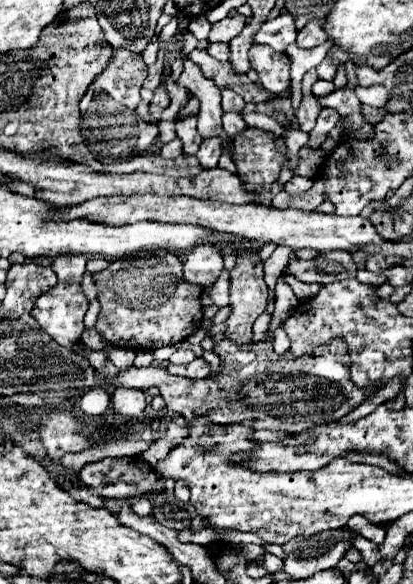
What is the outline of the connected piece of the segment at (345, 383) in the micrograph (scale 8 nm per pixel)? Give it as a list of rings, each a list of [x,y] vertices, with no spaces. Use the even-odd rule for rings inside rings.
[[[333,339],[329,345],[315,349],[309,355],[293,357],[291,353],[277,355],[269,345],[237,345],[233,341],[219,341],[213,349],[221,357],[223,379],[187,379],[171,375],[163,367],[129,367],[117,375],[105,375],[109,387],[157,387],[167,403],[167,409],[191,419],[193,415],[211,415],[215,423],[241,423],[253,429],[301,433],[309,427],[333,423],[345,413],[353,411],[365,401],[365,391],[357,391],[349,377],[349,353],[343,339]],[[257,373],[281,373],[281,375],[257,375]],[[257,375],[257,379],[253,379]],[[249,379],[249,381],[243,381]],[[267,411],[285,411],[285,417],[277,419],[277,427],[267,425]]]

